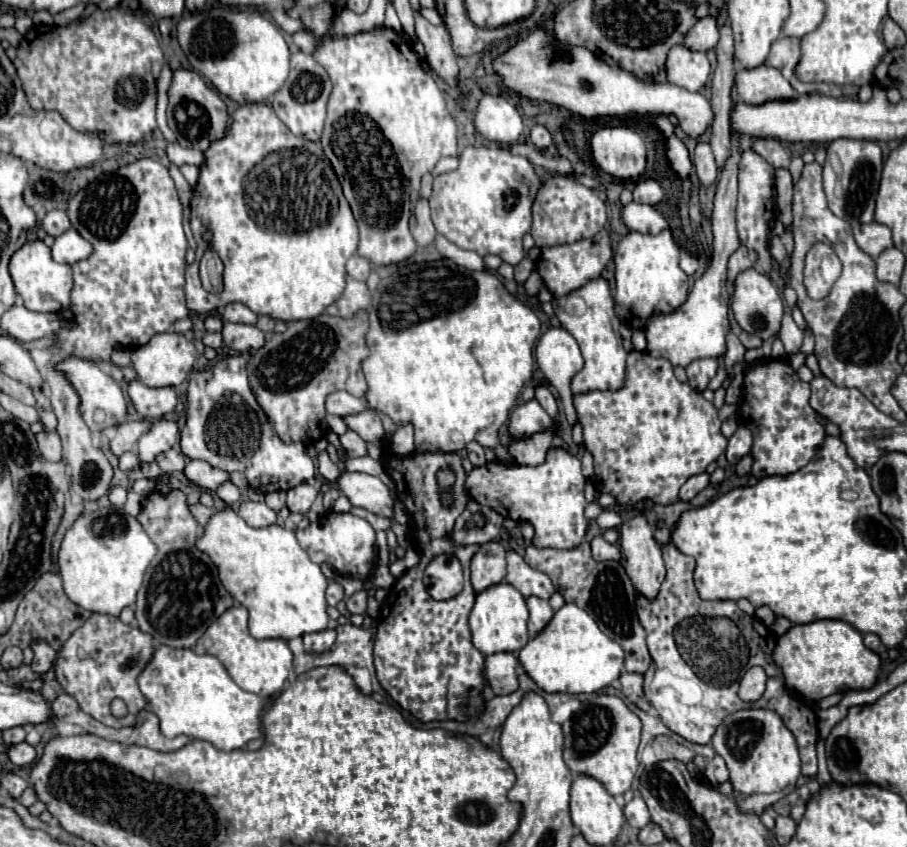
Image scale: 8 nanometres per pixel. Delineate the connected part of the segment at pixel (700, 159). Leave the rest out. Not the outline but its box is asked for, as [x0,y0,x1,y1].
[693,143,719,185]

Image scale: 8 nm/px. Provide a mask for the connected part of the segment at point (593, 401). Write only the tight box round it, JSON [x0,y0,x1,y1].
[575,353,727,507]

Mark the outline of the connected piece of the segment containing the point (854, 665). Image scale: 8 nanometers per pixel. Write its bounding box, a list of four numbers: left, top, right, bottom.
[773,619,883,701]

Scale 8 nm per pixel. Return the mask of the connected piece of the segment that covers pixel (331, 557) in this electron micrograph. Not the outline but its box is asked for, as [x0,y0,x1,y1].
[297,513,375,581]

